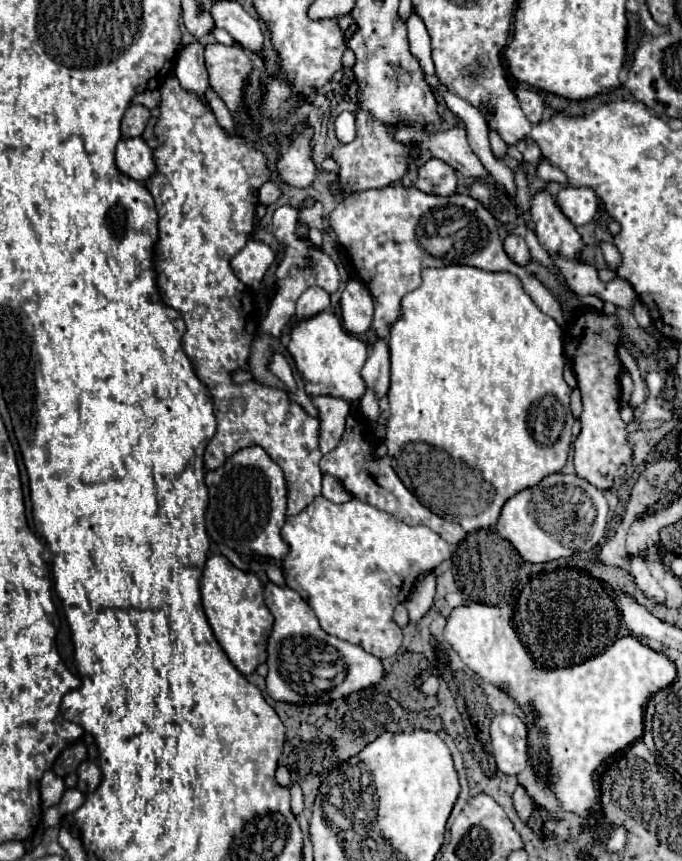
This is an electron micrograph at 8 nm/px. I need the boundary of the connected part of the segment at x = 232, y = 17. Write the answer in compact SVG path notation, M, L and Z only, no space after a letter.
M215 2L211 12L215 18L215 26L227 30L245 50L253 54L259 54L263 50L265 38L261 26L241 8L239 2Z

